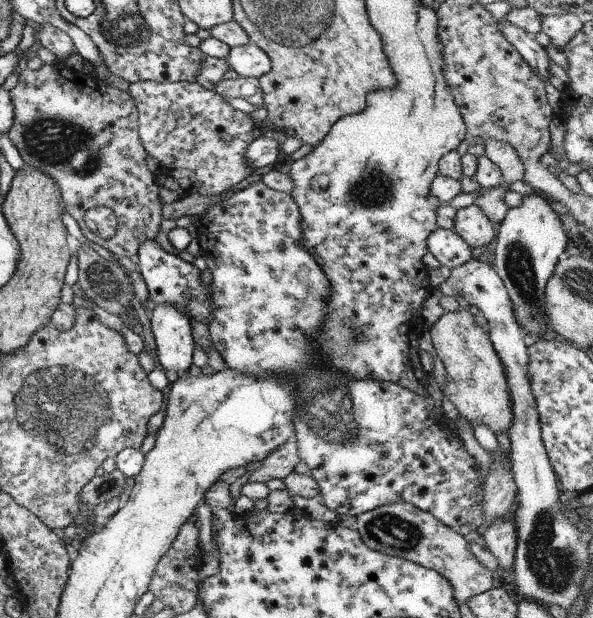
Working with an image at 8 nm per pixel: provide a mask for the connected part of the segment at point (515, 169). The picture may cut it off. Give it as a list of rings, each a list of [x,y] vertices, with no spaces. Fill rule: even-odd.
[[[493,138],[481,142],[485,146],[486,157],[500,168],[504,182],[511,184],[523,180],[526,170],[524,163],[510,144]]]

